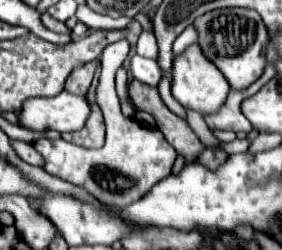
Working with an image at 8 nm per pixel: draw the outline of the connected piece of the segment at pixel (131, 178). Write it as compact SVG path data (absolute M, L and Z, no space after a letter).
M119 40L109 44L101 56L101 76L95 90L95 100L103 110L107 124L107 138L103 148L87 150L83 146L75 146L65 140L47 140L41 138L33 146L45 158L45 170L53 176L59 176L75 186L85 188L99 202L111 206L127 206L141 196L145 196L155 182L167 178L171 174L177 152L167 144L165 136L157 128L141 126L135 118L125 118L121 112L121 102L115 92L115 72L127 60L129 42Z

